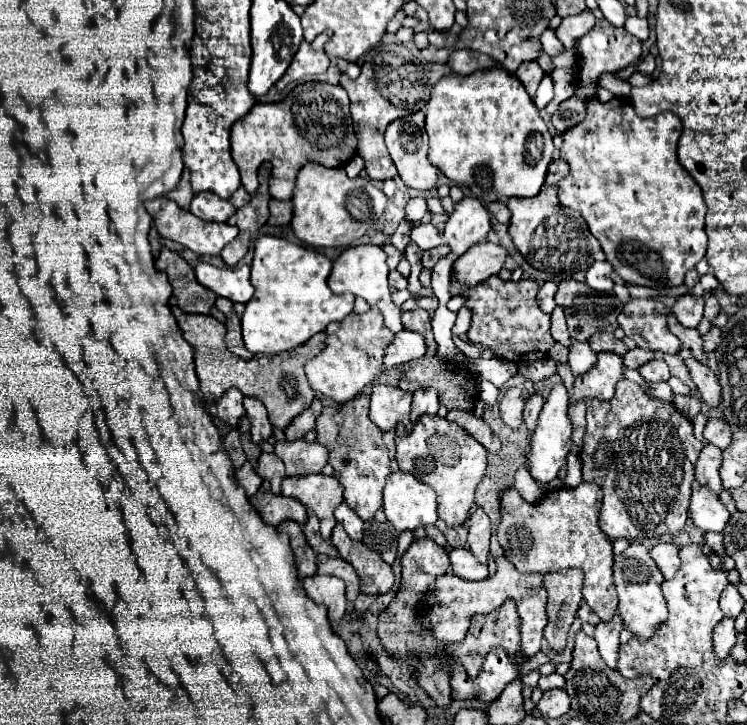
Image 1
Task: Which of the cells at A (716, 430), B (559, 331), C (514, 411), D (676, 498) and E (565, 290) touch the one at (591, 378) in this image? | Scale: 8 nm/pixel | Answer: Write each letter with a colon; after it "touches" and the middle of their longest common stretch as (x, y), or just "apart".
A: apart
B: apart
C: apart
D: touches (609, 398)
E: apart

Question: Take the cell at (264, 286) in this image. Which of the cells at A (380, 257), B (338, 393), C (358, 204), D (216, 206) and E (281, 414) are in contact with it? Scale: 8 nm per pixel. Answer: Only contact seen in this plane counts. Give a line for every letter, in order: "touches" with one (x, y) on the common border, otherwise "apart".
A: touches (332, 289)
B: touches (337, 321)
C: touches (308, 246)
D: apart
E: touches (292, 349)

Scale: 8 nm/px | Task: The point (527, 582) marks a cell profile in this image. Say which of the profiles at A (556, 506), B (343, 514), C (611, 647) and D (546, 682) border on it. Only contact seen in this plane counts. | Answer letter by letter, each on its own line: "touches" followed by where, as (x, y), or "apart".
A: touches (518, 569)
B: apart
C: apart
D: apart

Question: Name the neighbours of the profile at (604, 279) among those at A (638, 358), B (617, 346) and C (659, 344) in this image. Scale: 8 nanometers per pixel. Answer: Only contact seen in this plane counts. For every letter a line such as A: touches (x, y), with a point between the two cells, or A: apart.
A: apart
B: apart
C: apart

